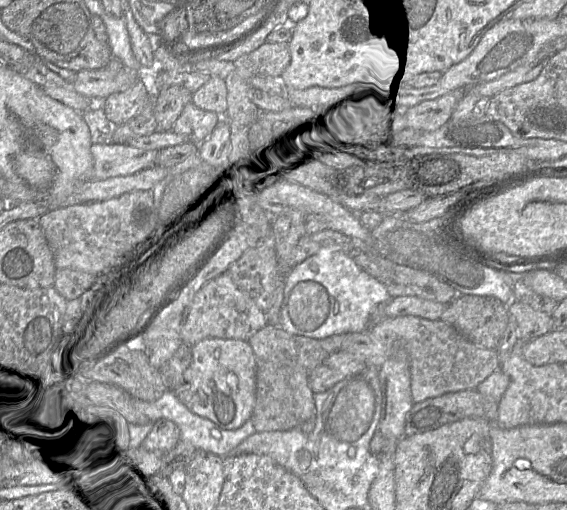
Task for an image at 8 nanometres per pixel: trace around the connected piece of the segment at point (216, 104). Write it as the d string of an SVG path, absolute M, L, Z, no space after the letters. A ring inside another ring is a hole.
M211 75L209 80L192 93L191 102L200 109L213 111L224 118L227 110L227 87L225 80Z

